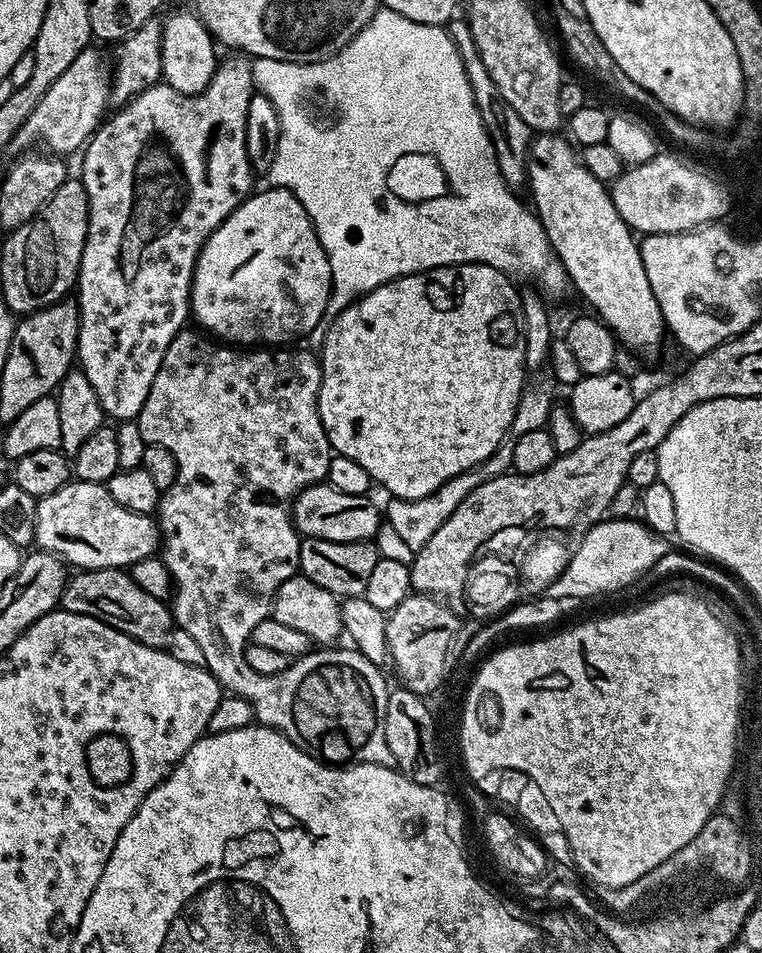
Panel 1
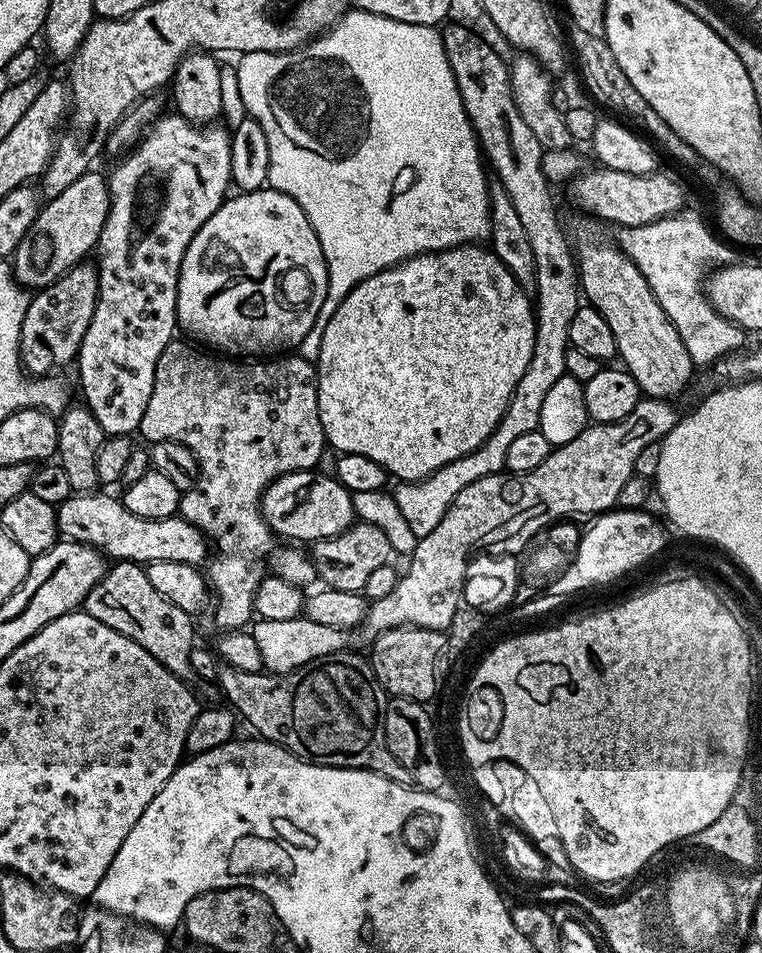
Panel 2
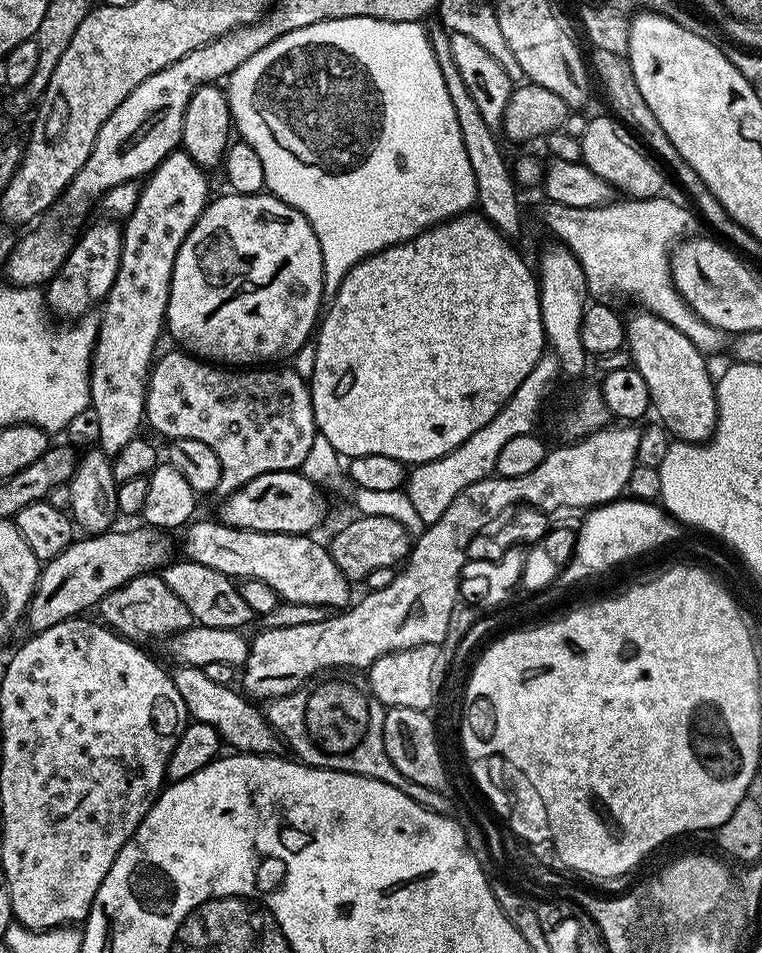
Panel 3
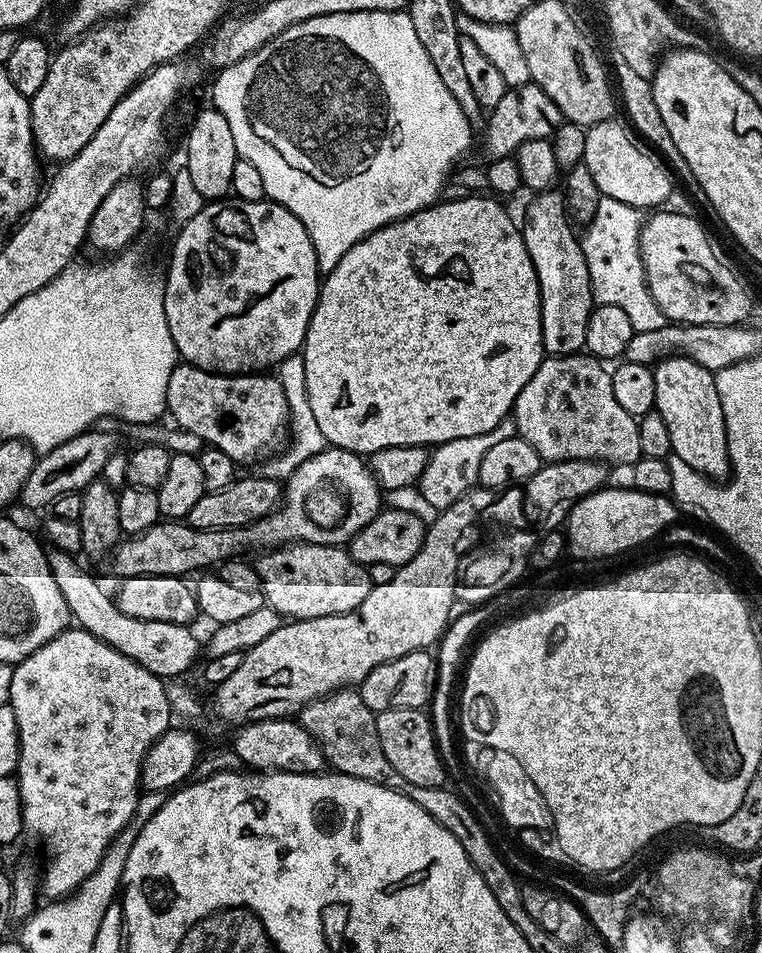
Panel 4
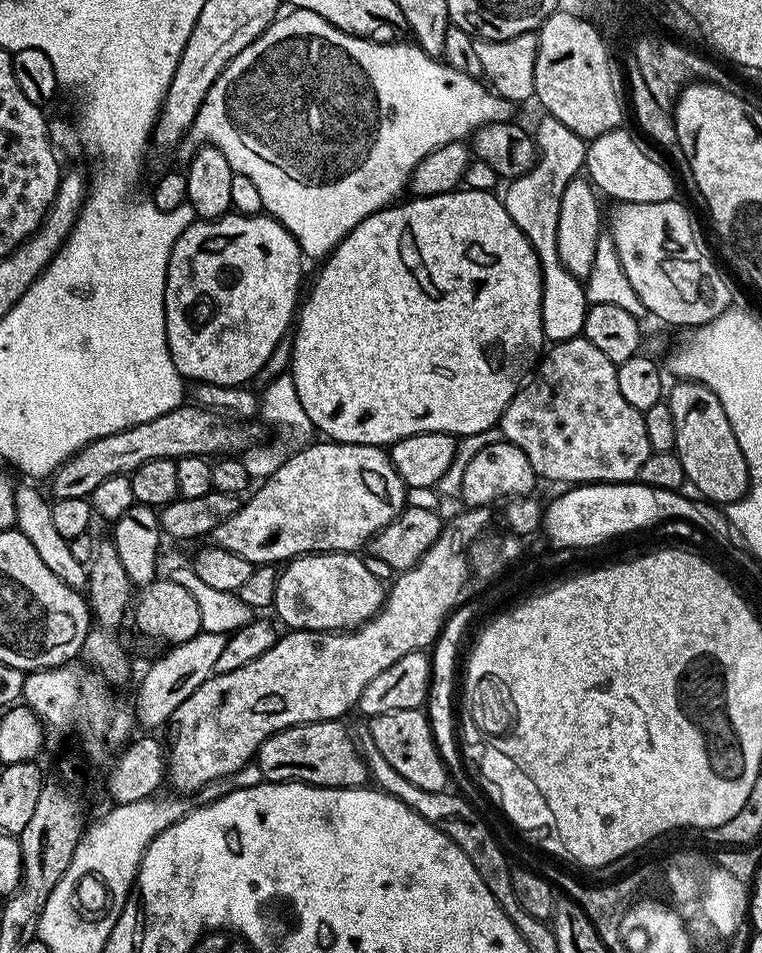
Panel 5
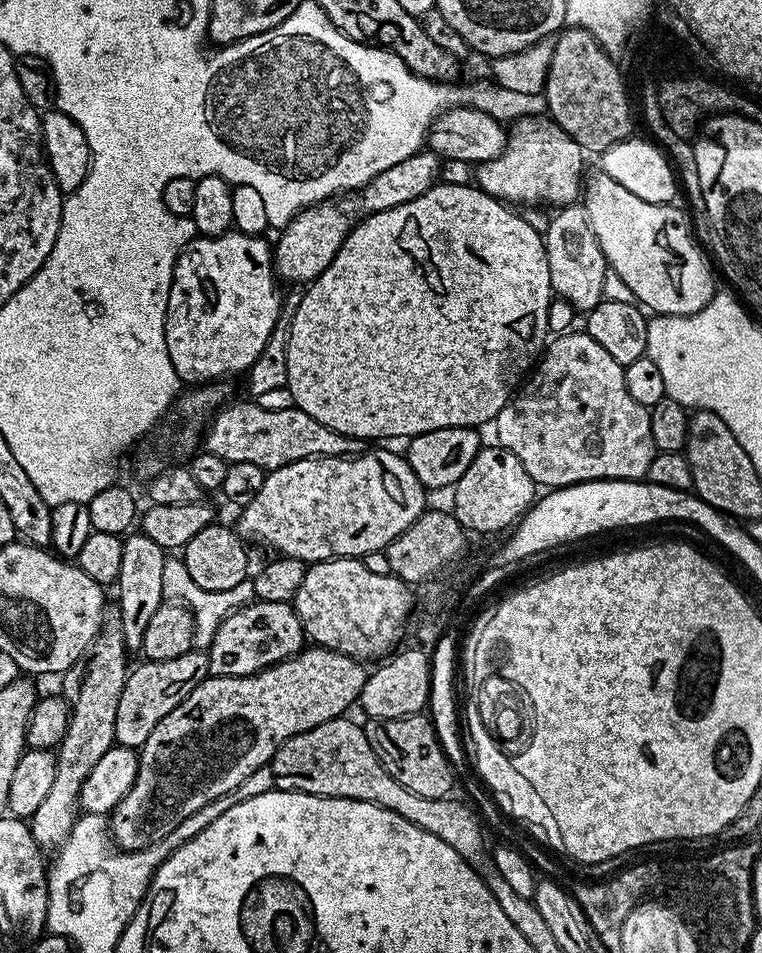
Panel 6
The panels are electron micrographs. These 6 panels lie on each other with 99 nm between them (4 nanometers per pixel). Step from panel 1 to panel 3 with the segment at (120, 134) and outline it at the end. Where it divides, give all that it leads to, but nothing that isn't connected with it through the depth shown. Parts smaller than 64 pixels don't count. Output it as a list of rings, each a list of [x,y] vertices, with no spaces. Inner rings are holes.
[[[177,150],[167,156],[158,167],[143,181],[140,197],[134,206],[134,210],[123,221],[124,241],[122,242],[122,262],[118,266],[118,278],[114,282],[114,286],[108,291],[107,300],[103,301],[104,317],[99,317],[98,331],[96,334],[96,348],[92,351],[92,377],[90,378],[90,401],[91,415],[96,415],[96,432],[100,435],[98,446],[110,458],[118,454],[118,450],[122,450],[122,446],[127,446],[131,440],[137,439],[141,435],[140,424],[145,423],[144,407],[146,406],[146,398],[148,397],[148,378],[154,367],[154,357],[157,355],[156,343],[163,337],[166,332],[166,317],[168,314],[168,295],[170,294],[170,286],[172,285],[172,275],[174,274],[174,262],[178,250],[182,246],[182,242],[186,238],[186,234],[190,234],[190,230],[198,222],[198,218],[203,214],[204,209],[210,203],[210,195],[208,196],[208,176],[209,173],[198,167],[188,153],[183,150]]]

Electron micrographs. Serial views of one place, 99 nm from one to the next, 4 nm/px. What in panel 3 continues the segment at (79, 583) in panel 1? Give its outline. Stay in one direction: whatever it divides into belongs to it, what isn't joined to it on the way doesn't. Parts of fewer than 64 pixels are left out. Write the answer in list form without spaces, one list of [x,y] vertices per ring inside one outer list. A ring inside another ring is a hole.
[[[145,574],[135,576],[130,582],[118,586],[118,590],[110,590],[98,605],[99,619],[113,632],[133,641],[144,642],[151,636],[167,638],[176,632],[184,632],[191,628],[194,621],[190,610],[186,610],[182,598],[166,586],[163,575]],[[177,665],[171,671],[171,677],[184,700],[187,715],[192,720],[206,722],[217,728],[221,741],[228,743],[229,740],[236,747],[233,749],[247,749],[252,754],[276,754],[281,751],[280,735],[269,726],[267,715],[261,709],[259,712],[255,708],[257,705],[241,691],[231,685],[211,681],[202,668],[192,665]]]

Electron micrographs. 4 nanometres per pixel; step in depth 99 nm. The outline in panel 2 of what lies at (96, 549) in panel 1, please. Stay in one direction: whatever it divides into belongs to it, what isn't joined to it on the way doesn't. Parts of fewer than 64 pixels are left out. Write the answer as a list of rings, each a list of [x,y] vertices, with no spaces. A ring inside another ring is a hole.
[[[100,490],[73,494],[56,509],[61,537],[89,544],[113,561],[132,560],[141,566],[154,562],[203,565],[210,556],[210,541],[189,520],[177,514],[165,520],[138,518],[126,510],[123,499],[103,496]]]

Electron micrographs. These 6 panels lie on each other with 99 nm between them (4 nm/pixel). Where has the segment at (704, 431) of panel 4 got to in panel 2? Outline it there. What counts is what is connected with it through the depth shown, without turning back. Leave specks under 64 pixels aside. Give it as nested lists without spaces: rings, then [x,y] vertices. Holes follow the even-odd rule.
[[[594,222],[574,232],[574,255],[578,261],[582,296],[606,318],[614,330],[619,363],[638,382],[645,397],[657,400],[676,398],[692,380],[694,365],[674,324],[666,318],[658,298],[650,290],[642,270],[615,243],[598,232]]]

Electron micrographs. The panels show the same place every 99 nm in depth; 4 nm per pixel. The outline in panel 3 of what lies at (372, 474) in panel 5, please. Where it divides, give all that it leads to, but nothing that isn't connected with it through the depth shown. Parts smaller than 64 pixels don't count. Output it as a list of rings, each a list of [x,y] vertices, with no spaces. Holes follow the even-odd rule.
[[[139,526],[132,528],[129,532],[116,532],[109,530],[99,534],[88,534],[83,538],[73,539],[71,546],[62,550],[58,558],[47,561],[40,569],[40,577],[36,583],[36,589],[32,595],[32,601],[28,604],[26,613],[26,624],[32,627],[33,633],[46,630],[63,620],[71,620],[79,617],[87,608],[95,609],[110,590],[118,590],[126,582],[130,582],[135,576],[155,573],[163,569],[164,565],[173,559],[172,540],[167,531],[158,528]]]

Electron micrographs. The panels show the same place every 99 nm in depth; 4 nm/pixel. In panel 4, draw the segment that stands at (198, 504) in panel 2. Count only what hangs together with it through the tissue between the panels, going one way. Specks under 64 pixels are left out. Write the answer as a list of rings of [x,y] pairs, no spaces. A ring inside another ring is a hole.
[[[183,362],[177,363],[174,374],[170,374],[170,383],[166,385],[166,412],[169,417],[172,415],[176,419],[176,424],[182,431],[205,440],[205,445],[222,450],[222,454],[230,454],[230,458],[240,466],[250,463],[251,460],[259,461],[264,456],[263,452],[283,432],[285,435],[289,427],[286,393],[276,374],[223,376]]]

